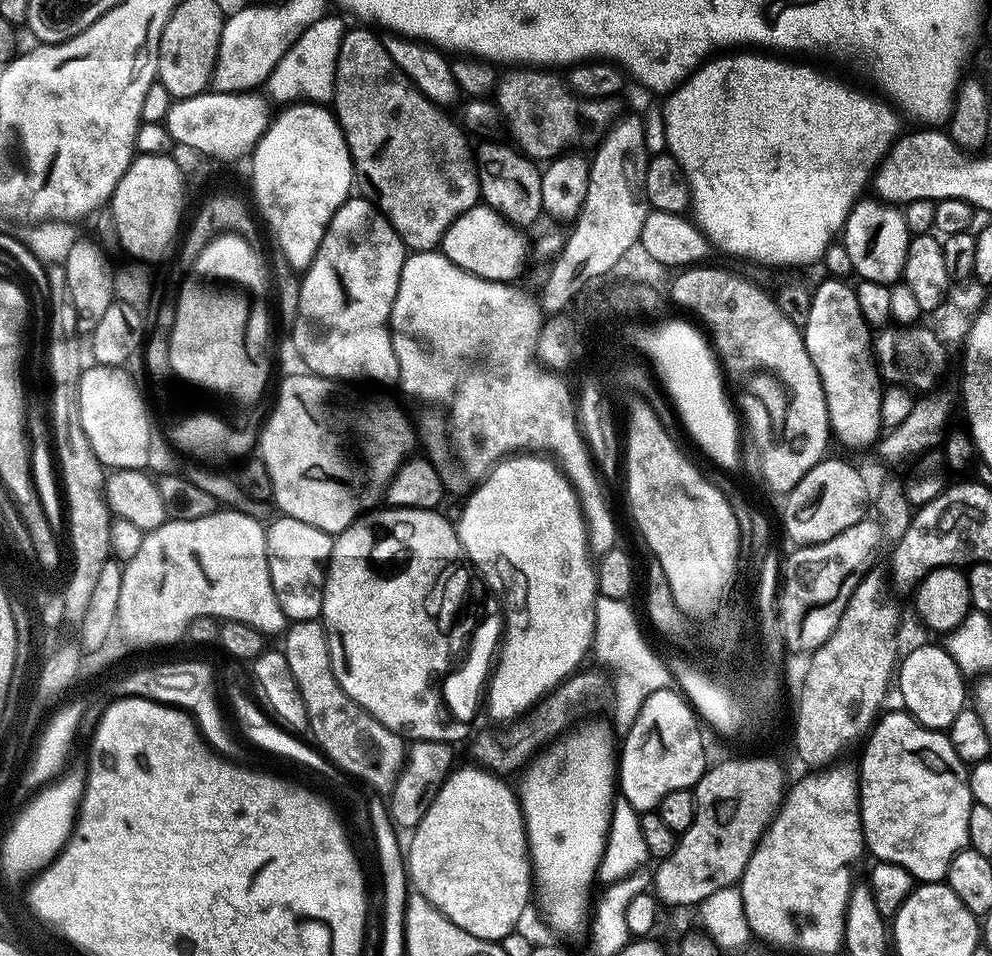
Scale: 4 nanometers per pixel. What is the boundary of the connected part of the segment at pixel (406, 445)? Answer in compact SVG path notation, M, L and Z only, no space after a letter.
M303 374L304 376L288 376L280 384L280 393L276 396L276 405L272 413L263 421L258 439L258 459L266 462L266 470L272 483L272 500L280 507L279 511L290 518L298 518L298 522L306 522L306 526L314 526L329 534L345 532L352 523L365 512L375 509L385 495L392 475L408 457L413 455L412 447L417 447L418 436L414 431L413 421L398 405L384 396L363 396L355 392L355 387L338 380L329 380L326 376Z

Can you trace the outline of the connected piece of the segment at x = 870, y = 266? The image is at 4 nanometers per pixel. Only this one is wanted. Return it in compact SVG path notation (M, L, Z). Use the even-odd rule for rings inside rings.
M861 198L856 201L844 223L842 242L846 246L846 254L850 254L853 273L859 279L891 286L904 275L910 233L899 207L886 204L879 198L871 199Z

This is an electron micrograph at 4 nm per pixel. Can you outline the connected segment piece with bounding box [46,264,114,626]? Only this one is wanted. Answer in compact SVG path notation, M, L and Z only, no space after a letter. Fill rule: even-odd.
M63 264L47 265L49 288L47 299L52 299L52 321L48 324L48 332L52 341L48 344L48 372L52 375L52 402L50 401L50 427L51 439L54 441L54 456L58 461L58 476L62 481L62 496L66 501L66 532L72 535L72 560L76 565L72 568L72 577L62 591L65 604L65 625L78 626L86 614L86 606L90 606L90 597L94 585L98 582L98 574L102 566L113 555L111 546L111 526L114 521L112 512L109 511L107 499L104 496L104 482L106 469L100 463L98 454L94 454L94 446L90 446L90 438L86 438L86 430L82 430L80 417L80 379L86 367L84 356L80 353L81 333L76 330L76 311L70 298L70 290L66 286L66 270Z

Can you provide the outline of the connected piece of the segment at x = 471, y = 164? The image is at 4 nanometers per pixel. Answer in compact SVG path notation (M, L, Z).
M356 26L360 28L349 27L345 31L342 38L342 46L338 50L338 62L336 63L336 81L334 82L334 94L332 95L330 104L334 109L334 115L340 124L340 129L344 131L344 137L348 143L348 149L352 155L352 171L354 173L354 184L357 189L362 191L363 199L372 201L380 213L390 222L390 226L394 226L394 230L402 238L405 249L412 252L430 252L439 245L440 240L446 234L446 230L456 221L462 213L471 208L477 207L478 201L481 199L480 182L477 176L476 161L474 159L473 149L468 149L469 137L466 135L465 129L459 123L456 124L447 116L445 109L441 105L436 104L432 100L428 100L417 90L410 82L410 78L402 71L398 70L398 66L394 66L394 58L390 58L390 54L386 54L386 46L383 39L371 27Z

